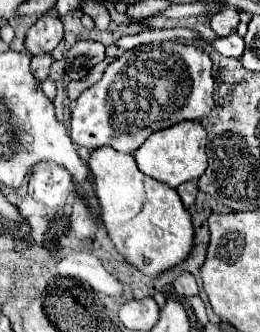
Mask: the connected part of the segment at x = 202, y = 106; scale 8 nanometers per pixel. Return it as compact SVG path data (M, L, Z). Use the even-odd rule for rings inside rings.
M178 41L146 43L124 51L106 67L102 79L76 99L70 123L72 141L88 151L110 145L134 155L154 131L188 119L200 121L214 109L210 69L212 61L204 49Z

